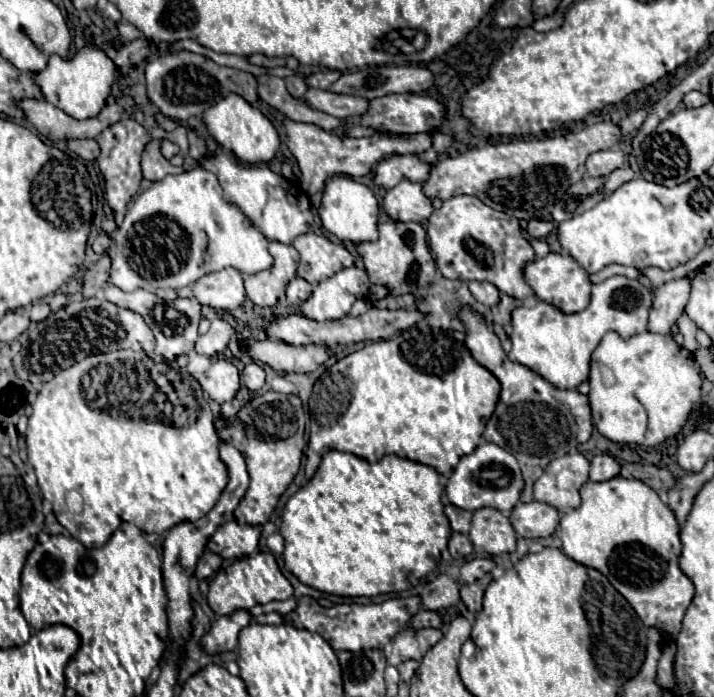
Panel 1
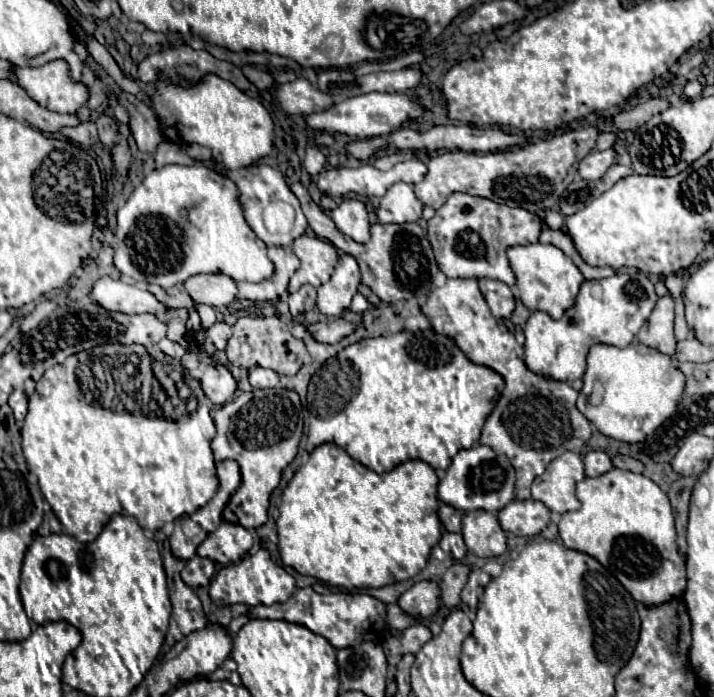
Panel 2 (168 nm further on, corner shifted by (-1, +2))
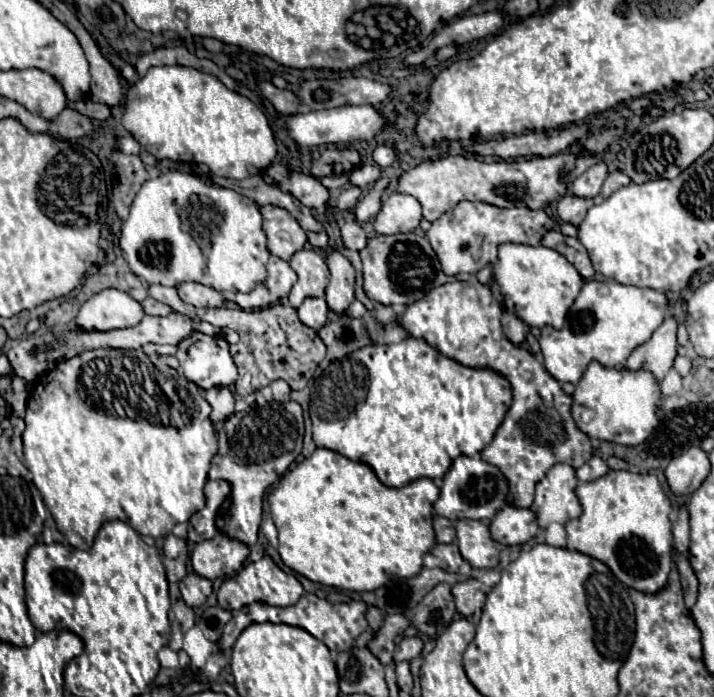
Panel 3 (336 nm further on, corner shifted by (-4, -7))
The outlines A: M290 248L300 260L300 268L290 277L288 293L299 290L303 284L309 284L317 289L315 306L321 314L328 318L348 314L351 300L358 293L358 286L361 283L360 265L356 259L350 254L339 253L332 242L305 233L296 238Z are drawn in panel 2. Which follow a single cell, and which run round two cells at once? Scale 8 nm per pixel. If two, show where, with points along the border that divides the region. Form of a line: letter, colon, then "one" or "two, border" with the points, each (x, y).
A: two, border (339, 253), (337, 264), (328, 280), (317, 289)

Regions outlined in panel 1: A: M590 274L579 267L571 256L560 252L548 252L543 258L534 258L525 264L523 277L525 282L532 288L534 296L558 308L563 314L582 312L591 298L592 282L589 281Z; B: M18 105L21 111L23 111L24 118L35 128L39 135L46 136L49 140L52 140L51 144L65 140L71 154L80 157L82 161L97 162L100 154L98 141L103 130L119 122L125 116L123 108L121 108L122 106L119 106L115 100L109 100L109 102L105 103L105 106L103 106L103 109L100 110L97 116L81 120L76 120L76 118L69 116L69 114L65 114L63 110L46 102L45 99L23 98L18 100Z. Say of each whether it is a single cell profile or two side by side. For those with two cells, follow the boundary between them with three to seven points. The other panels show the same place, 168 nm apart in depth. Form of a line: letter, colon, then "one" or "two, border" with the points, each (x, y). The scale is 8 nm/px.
A: one
B: two, border (98, 139), (73, 137), (65, 140)

